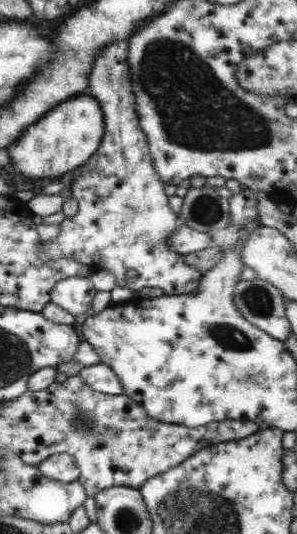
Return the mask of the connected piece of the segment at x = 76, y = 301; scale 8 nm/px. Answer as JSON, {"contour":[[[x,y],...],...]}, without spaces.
{"contour":[[[84,276],[58,280],[49,290],[49,303],[56,304],[74,317],[86,312],[96,290]]]}

